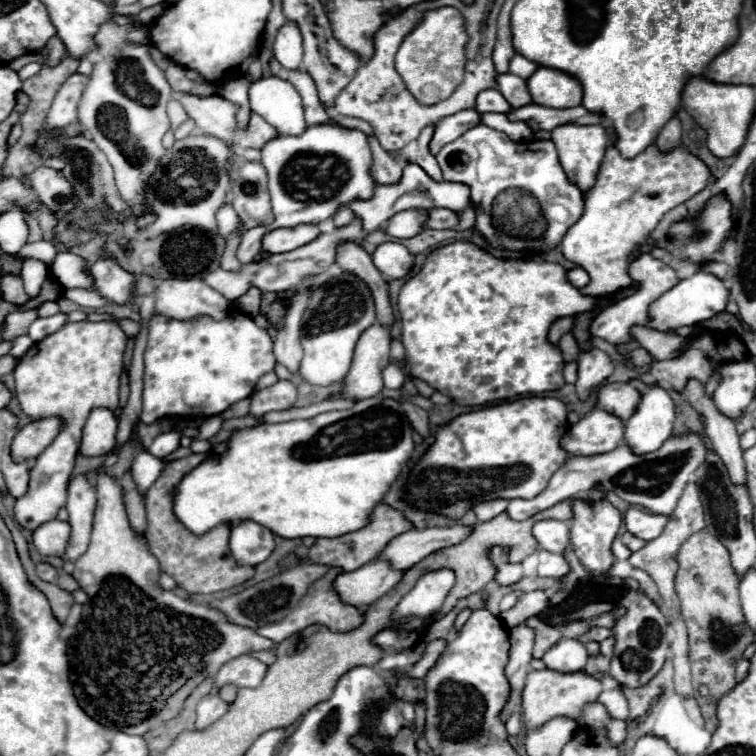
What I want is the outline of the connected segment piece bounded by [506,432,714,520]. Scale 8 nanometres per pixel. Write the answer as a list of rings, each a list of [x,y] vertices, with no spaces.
[[[686,432],[682,436],[670,436],[662,444],[662,448],[650,454],[636,454],[632,452],[628,444],[620,444],[616,450],[606,452],[606,454],[598,454],[590,458],[574,456],[574,458],[568,458],[564,466],[554,472],[544,492],[540,492],[538,496],[530,500],[510,500],[506,512],[514,520],[526,520],[546,508],[552,508],[554,504],[562,500],[578,498],[600,488],[602,492],[618,494],[622,500],[630,504],[644,506],[652,514],[672,514],[672,510],[676,508],[688,484],[690,474],[694,474],[696,468],[706,462],[706,456],[710,450],[714,448],[706,436],[700,436],[696,432]]]

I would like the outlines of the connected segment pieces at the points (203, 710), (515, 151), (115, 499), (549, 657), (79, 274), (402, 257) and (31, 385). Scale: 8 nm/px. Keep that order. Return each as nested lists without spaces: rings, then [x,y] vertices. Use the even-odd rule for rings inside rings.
[[[202,698],[202,702],[198,704],[198,716],[196,716],[196,730],[206,730],[208,726],[212,726],[218,718],[222,718],[222,714],[226,714],[228,706],[218,698]]]
[[[478,124],[470,128],[462,138],[446,144],[438,154],[436,160],[442,168],[446,182],[458,182],[470,188],[470,204],[476,210],[476,224],[474,228],[482,234],[482,238],[492,248],[508,248],[518,252],[528,252],[528,258],[540,256],[548,250],[554,250],[566,230],[576,224],[584,212],[584,198],[580,190],[566,180],[566,174],[558,162],[556,146],[552,140],[532,140],[532,142],[512,142],[504,132]],[[506,188],[524,188],[530,190],[546,216],[548,232],[544,240],[514,240],[510,236],[498,234],[490,226],[490,206],[496,194]]]
[[[100,474],[96,490],[98,508],[94,516],[92,540],[86,554],[74,562],[72,574],[80,588],[88,594],[88,602],[84,604],[82,620],[74,628],[68,646],[68,654],[74,656],[70,658],[70,684],[80,708],[92,720],[128,734],[128,728],[138,726],[146,718],[160,712],[166,706],[166,700],[192,678],[198,664],[204,664],[204,670],[212,676],[222,664],[238,654],[242,656],[250,650],[268,650],[274,648],[274,644],[258,636],[254,630],[228,624],[212,606],[182,600],[172,590],[160,588],[160,566],[150,554],[146,538],[138,538],[134,530],[130,530],[126,510],[122,506],[122,488],[114,478]]]
[[[566,638],[560,640],[558,644],[554,644],[542,658],[542,662],[546,664],[548,670],[554,672],[564,672],[564,674],[574,674],[584,670],[588,658],[588,650],[586,646],[582,646],[576,638]]]
[[[60,252],[50,264],[50,276],[62,288],[92,288],[92,278],[84,268],[84,260],[72,252]]]
[[[384,242],[374,250],[372,262],[384,276],[404,278],[414,264],[414,256],[400,242]]]
[[[113,321],[74,322],[66,324],[58,332],[36,342],[14,368],[16,398],[20,408],[32,420],[60,418],[62,428],[54,442],[34,460],[30,468],[28,492],[16,498],[14,518],[26,528],[34,530],[42,522],[54,520],[58,510],[66,504],[66,486],[74,470],[74,458],[78,454],[82,428],[88,414],[94,408],[118,408],[122,354],[126,336],[120,330],[112,330]]]

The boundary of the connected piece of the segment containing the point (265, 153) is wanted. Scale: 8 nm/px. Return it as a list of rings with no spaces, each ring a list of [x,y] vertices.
[[[338,124],[306,126],[298,136],[276,134],[262,148],[262,164],[268,172],[268,190],[272,196],[272,210],[276,220],[270,226],[256,226],[242,236],[236,258],[248,264],[260,250],[260,240],[266,230],[298,224],[320,224],[332,218],[342,206],[354,200],[370,200],[374,196],[376,182],[372,178],[372,154],[368,138],[356,128],[344,128]]]

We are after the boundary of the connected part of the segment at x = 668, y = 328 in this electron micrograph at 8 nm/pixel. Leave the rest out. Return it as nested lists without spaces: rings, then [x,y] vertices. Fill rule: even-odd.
[[[696,272],[694,276],[680,280],[674,288],[664,292],[658,300],[650,304],[646,328],[658,330],[658,332],[672,332],[682,326],[696,326],[720,314],[726,308],[726,300],[728,300],[728,290],[722,284],[722,280],[706,272]]]

